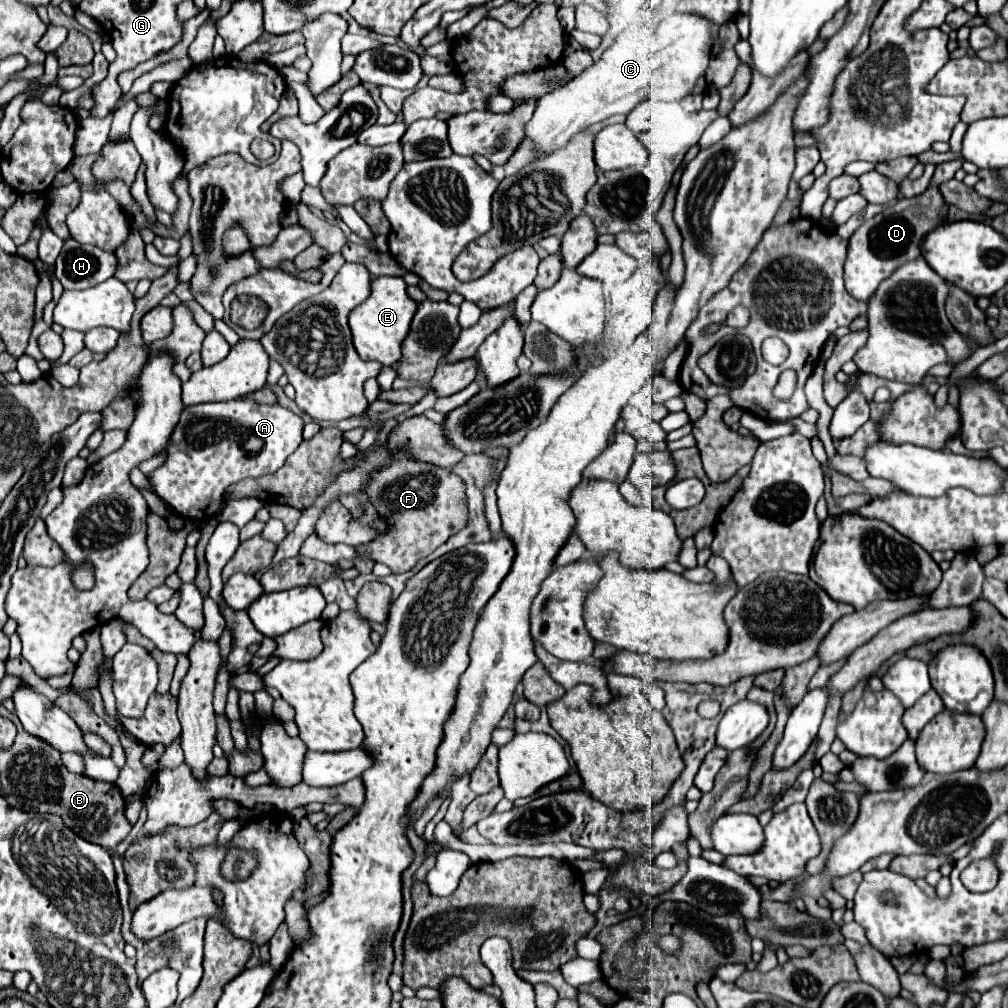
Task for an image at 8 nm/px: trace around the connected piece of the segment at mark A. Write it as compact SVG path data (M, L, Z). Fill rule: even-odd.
M248 398L186 406L180 416L178 428L174 430L174 436L166 448L168 460L162 468L156 470L156 474L150 476L150 482L154 486L154 492L180 516L186 516L190 520L206 520L206 516L216 516L216 512L222 506L224 490L230 484L246 478L274 474L286 462L286 458L300 446L302 430L304 420L288 408L256 404Z

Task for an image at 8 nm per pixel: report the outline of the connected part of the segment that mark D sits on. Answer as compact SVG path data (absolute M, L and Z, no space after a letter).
M928 188L924 194L914 196L914 198L902 198L896 202L896 206L888 206L874 218L862 222L862 226L852 234L852 238L848 242L848 258L844 264L844 282L846 282L846 290L852 298L856 298L860 302L868 302L870 296L878 290L878 284L882 284L888 276L892 276L892 272L896 272L904 262L916 260L922 254L920 244L922 244L924 236L934 228L934 220L938 220L938 208L942 208L942 200L944 198L938 188Z

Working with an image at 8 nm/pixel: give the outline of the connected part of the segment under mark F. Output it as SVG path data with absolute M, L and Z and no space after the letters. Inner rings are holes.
M402 452L394 454L392 464L372 476L366 494L378 512L388 516L390 534L380 536L376 542L360 546L358 550L374 562L390 566L394 574L410 570L420 558L428 556L436 546L444 544L452 534L466 526L468 508L462 478L450 470L408 460Z

